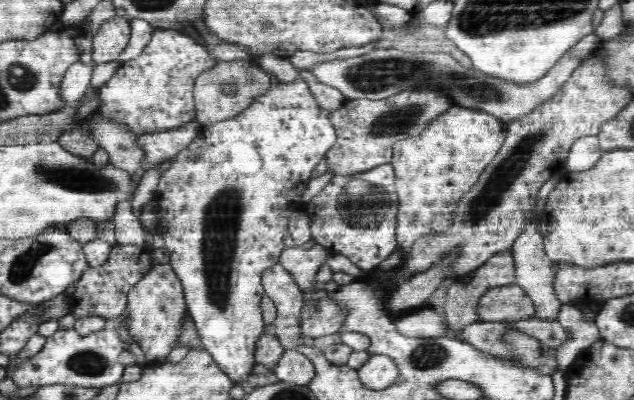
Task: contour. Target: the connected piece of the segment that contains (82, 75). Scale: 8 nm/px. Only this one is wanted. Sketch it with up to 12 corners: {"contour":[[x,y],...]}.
{"contour":[[72,63],[59,98],[70,107],[91,89],[95,64]]}

